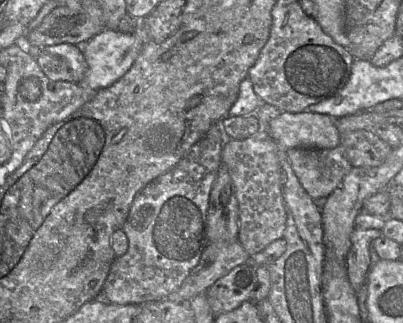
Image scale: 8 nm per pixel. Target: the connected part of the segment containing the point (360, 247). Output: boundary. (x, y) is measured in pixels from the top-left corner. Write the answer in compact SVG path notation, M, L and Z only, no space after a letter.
M354 228L354 230L351 233L350 236L351 246L346 256L345 266L350 284L357 292L357 302L358 302L358 291L362 283L364 282L365 274L370 263L371 243L375 238L381 236L381 234L382 234L381 230L362 229L362 228Z

